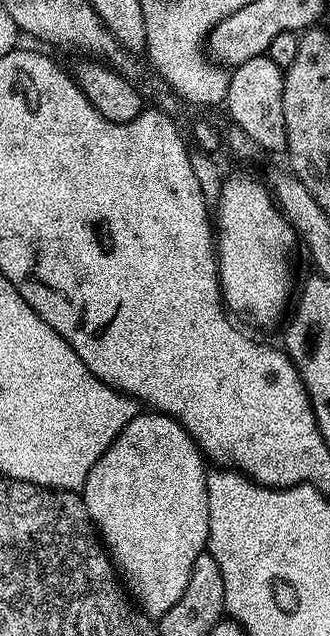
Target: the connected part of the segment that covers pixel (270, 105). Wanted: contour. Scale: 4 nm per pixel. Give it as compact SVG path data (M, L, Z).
M267 54L254 56L246 64L238 64L228 75L228 94L226 107L233 118L235 129L246 132L253 147L264 150L287 151L286 116L282 116L282 88L284 71L270 60Z

